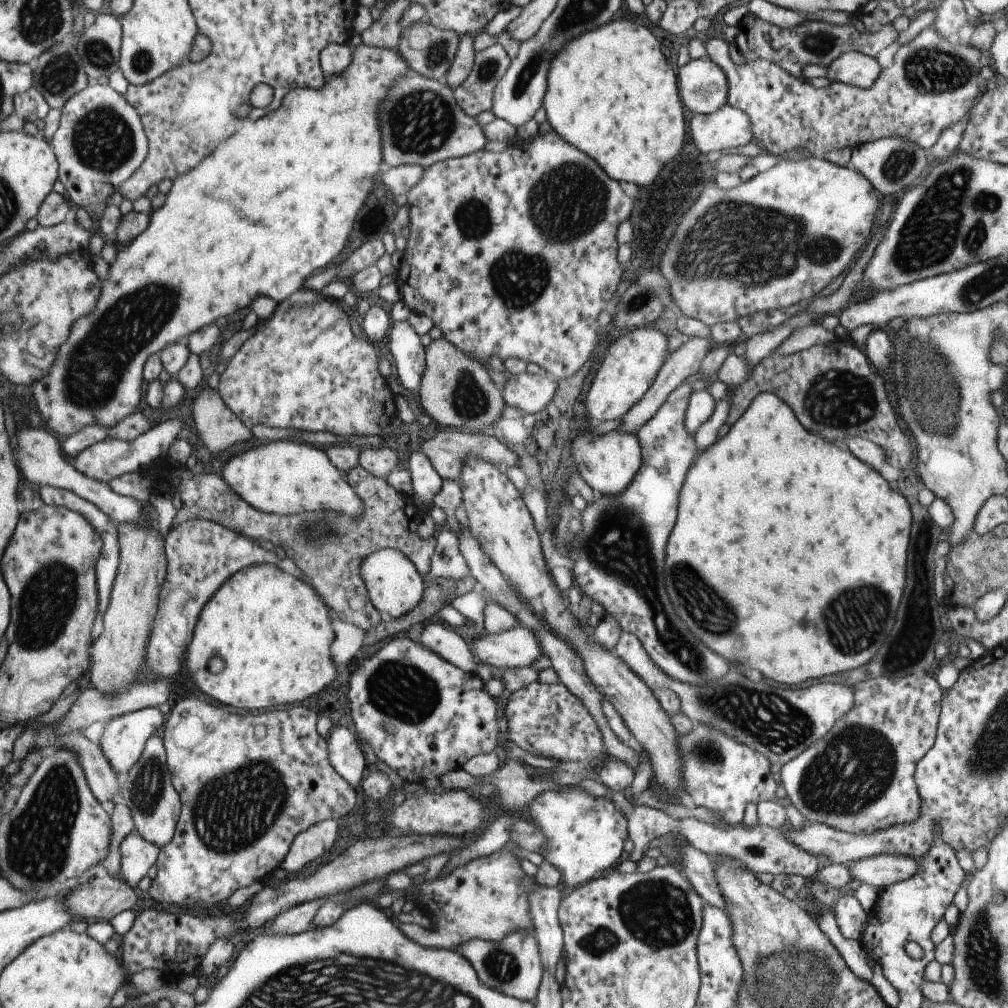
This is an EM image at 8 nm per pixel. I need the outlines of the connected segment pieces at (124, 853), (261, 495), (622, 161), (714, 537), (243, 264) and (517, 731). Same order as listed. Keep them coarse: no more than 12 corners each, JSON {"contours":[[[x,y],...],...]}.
{"contours":[[[131,831],[119,850],[124,880],[137,888],[157,846]],[[247,448],[221,478],[267,514],[363,516],[323,448]],[[619,18],[547,68],[551,131],[647,186],[687,140],[675,68]],[[761,392],[696,456],[667,594],[728,668],[869,662],[911,512]],[[411,70],[245,121],[118,248],[31,384],[62,439],[112,429],[147,358],[345,246]],[[559,681],[510,692],[514,749],[598,763],[603,736]]]}

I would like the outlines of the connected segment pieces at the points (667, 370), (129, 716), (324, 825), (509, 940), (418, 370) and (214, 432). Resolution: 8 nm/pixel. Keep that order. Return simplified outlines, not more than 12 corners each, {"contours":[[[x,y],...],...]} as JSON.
{"contours":[[[689,337],[668,354],[646,394],[617,430],[635,432],[682,381],[713,342]],[[157,707],[111,719],[100,738],[115,772],[127,772],[160,734]],[[337,820],[297,834],[279,868],[295,876],[337,838]],[[532,932],[475,938],[457,952],[483,986],[533,1000],[542,964]],[[407,321],[387,334],[398,382],[419,390],[425,352]],[[203,388],[193,424],[214,456],[253,436]]]}

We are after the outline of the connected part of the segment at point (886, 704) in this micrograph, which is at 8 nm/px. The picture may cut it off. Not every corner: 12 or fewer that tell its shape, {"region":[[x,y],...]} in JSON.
{"region":[[853,686],[778,771],[805,821],[859,835],[919,816],[942,689]]}

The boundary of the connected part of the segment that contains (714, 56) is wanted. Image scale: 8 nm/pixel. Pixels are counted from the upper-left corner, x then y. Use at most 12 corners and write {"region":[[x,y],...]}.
{"region":[[923,28],[869,88],[813,88],[704,44],[766,153],[885,136],[931,148],[985,88],[981,52]]}

